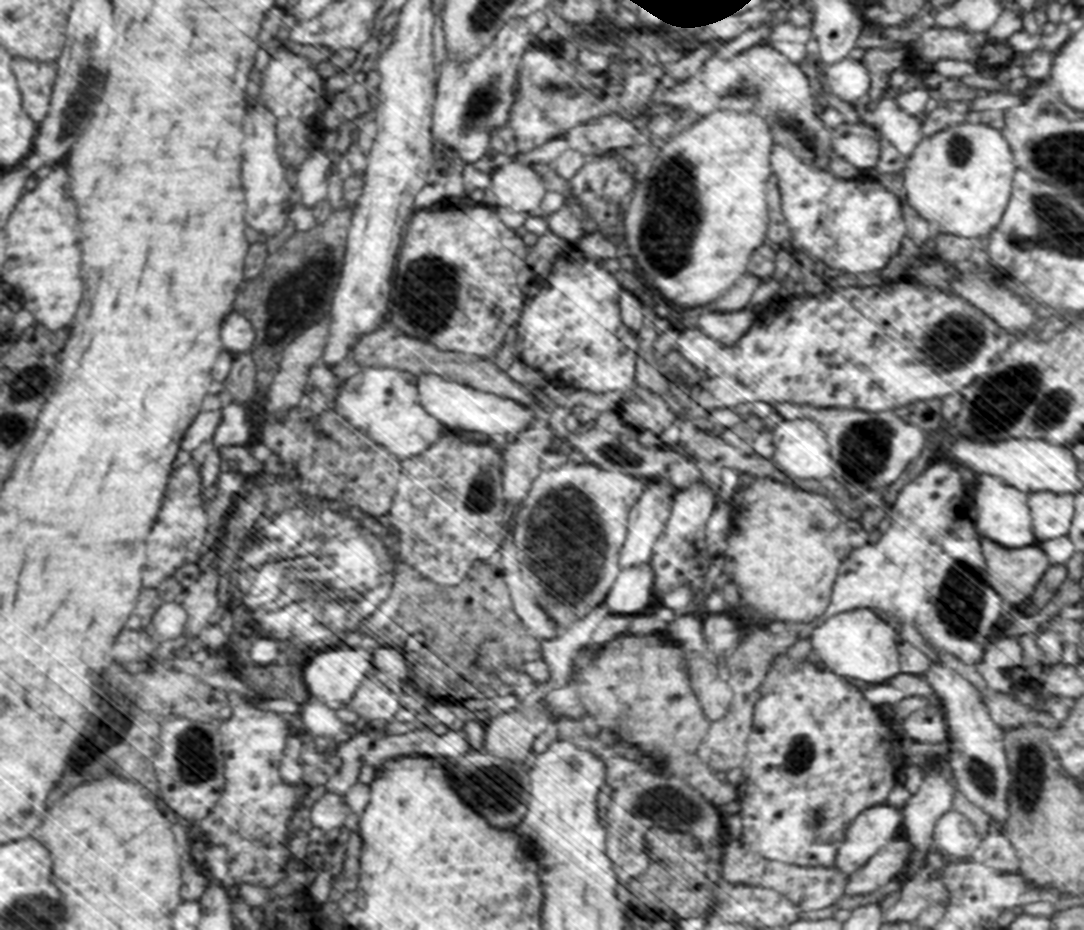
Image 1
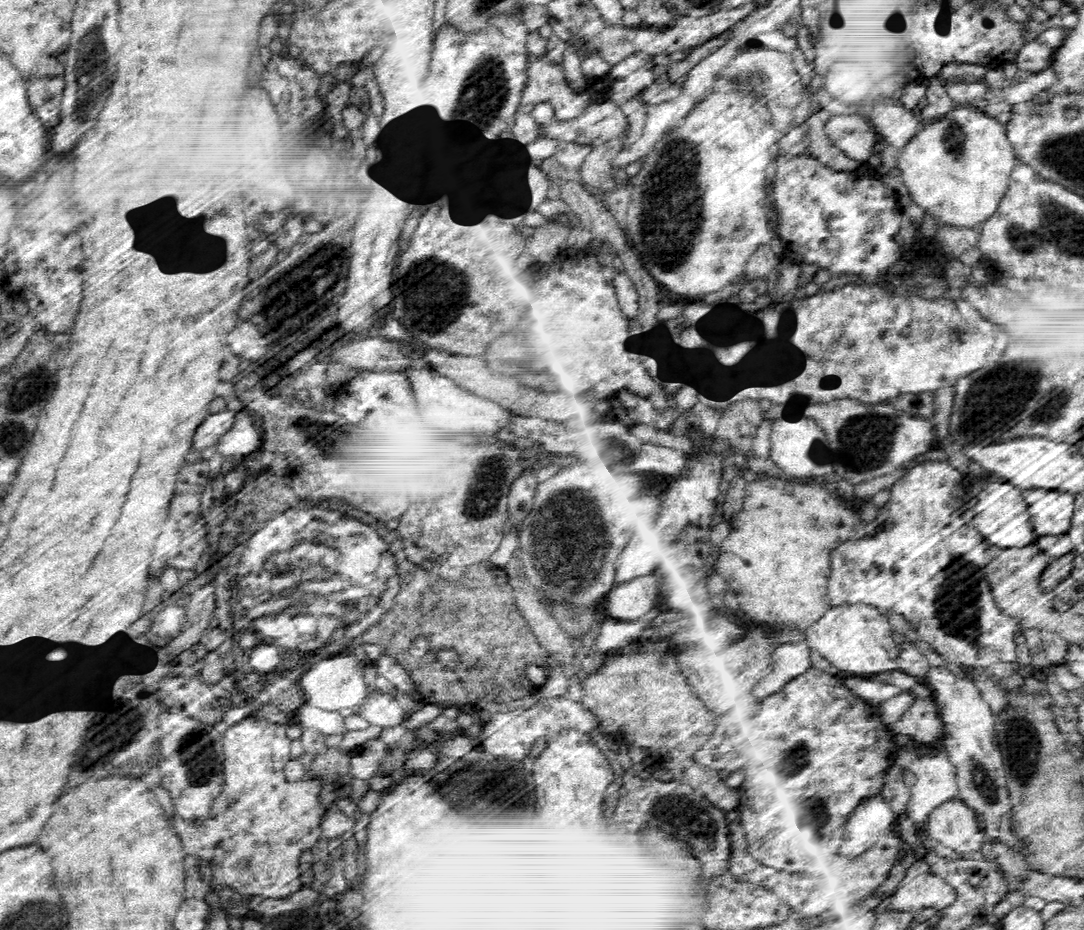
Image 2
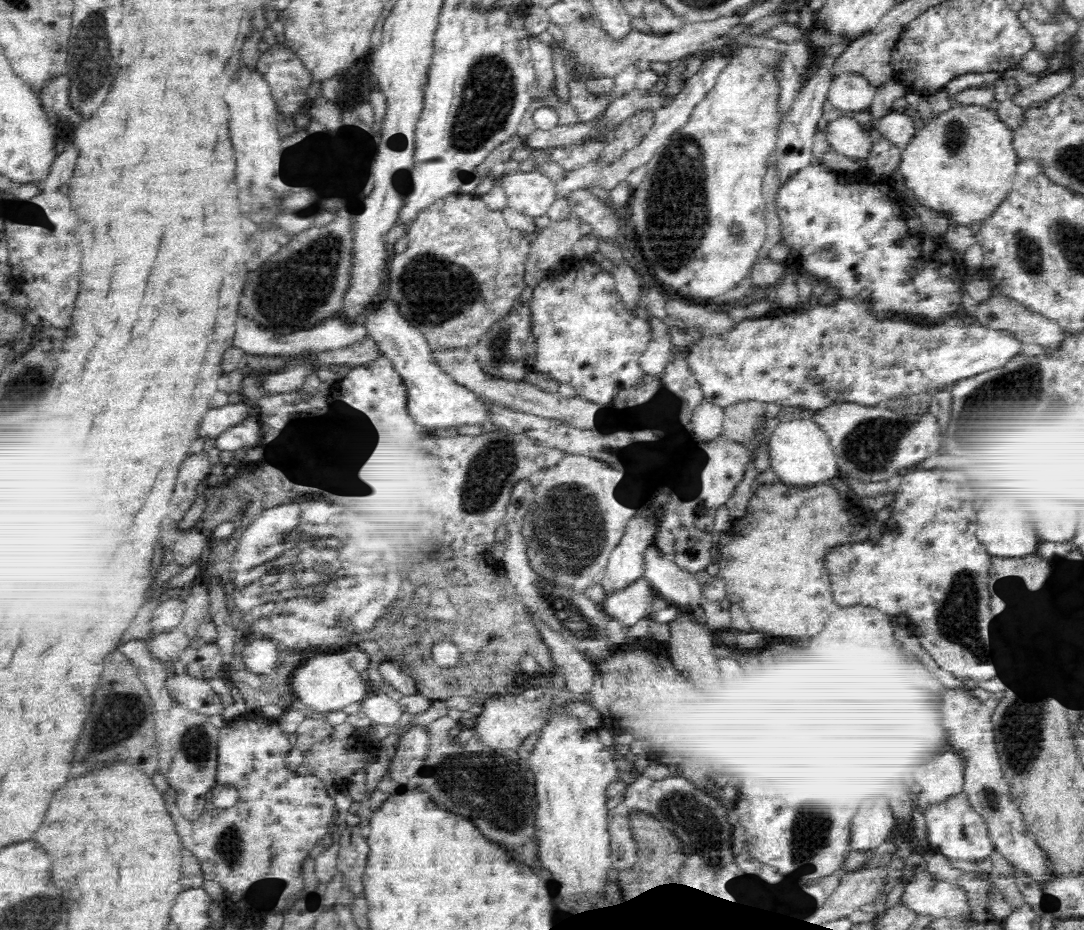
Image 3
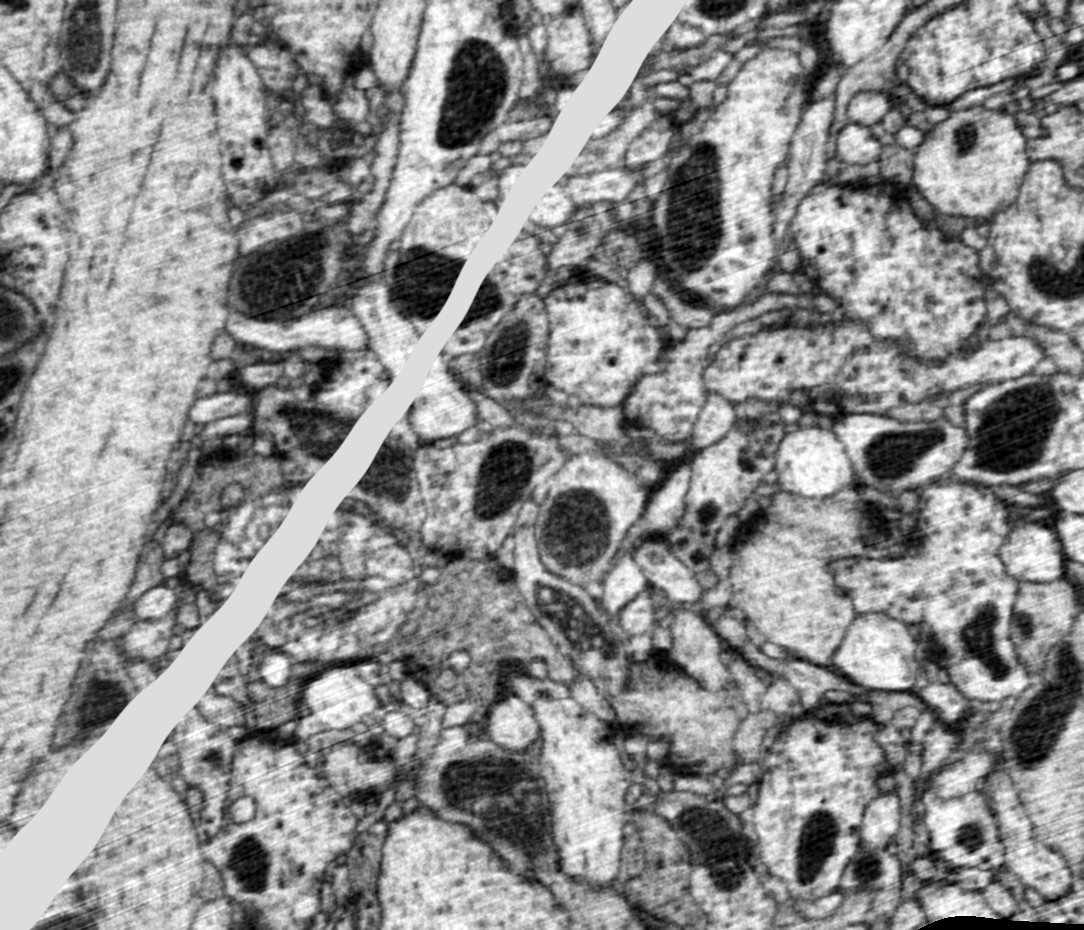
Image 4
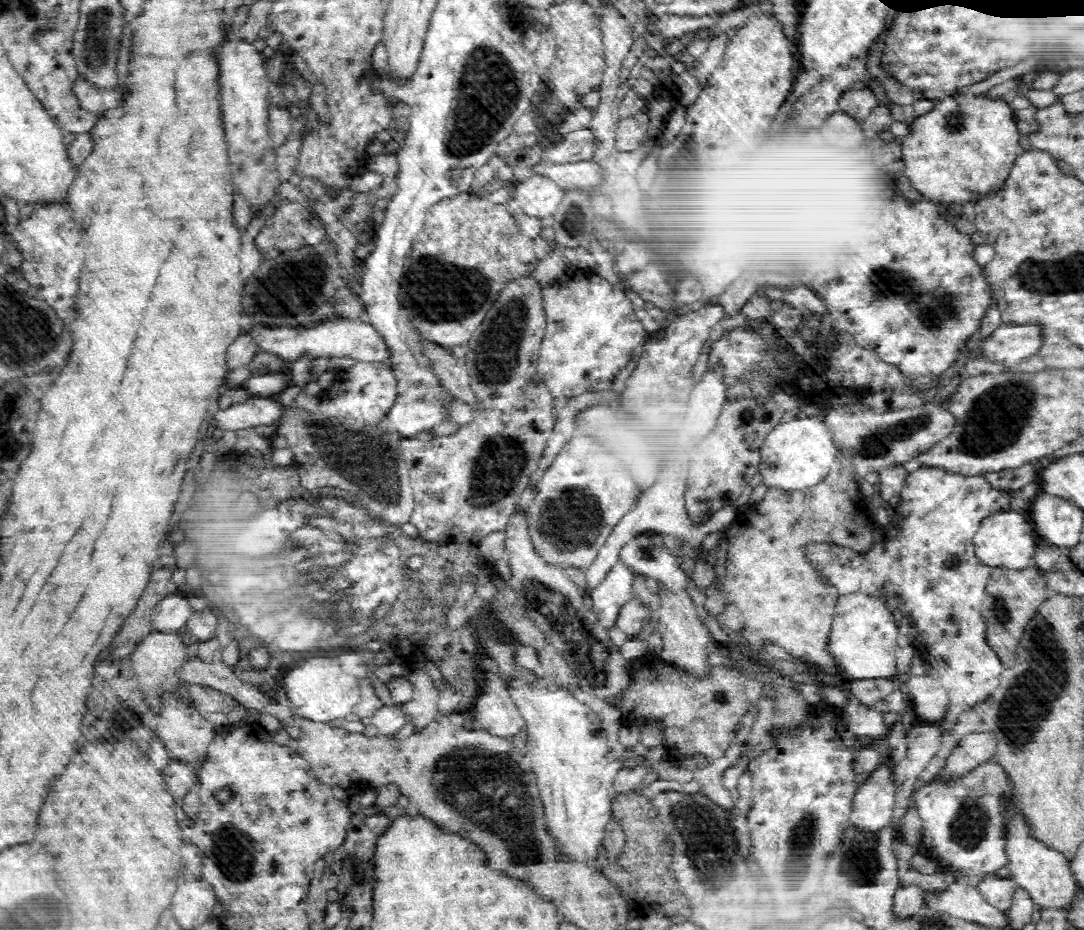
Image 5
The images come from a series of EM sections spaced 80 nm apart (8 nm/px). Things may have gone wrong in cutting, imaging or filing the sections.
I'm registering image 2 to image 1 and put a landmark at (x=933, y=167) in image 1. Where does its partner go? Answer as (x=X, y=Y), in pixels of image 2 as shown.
(x=931, y=162)

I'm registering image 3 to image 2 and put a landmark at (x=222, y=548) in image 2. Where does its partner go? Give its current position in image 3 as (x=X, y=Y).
(x=220, y=543)

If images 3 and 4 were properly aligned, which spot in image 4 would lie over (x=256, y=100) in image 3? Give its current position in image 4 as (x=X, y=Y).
(x=247, y=93)

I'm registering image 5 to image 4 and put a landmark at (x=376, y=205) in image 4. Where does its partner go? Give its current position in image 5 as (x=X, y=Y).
(x=385, y=212)

